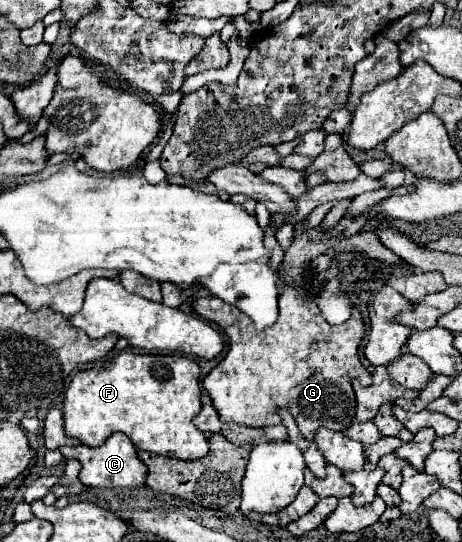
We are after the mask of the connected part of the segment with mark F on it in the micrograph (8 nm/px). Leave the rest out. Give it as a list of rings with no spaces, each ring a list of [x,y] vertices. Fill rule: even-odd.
[[[127,351],[105,369],[83,369],[65,391],[65,431],[87,447],[97,447],[121,431],[141,451],[185,461],[201,459],[209,451],[209,441],[193,425],[193,417],[201,411],[199,373],[199,365],[189,357]]]

